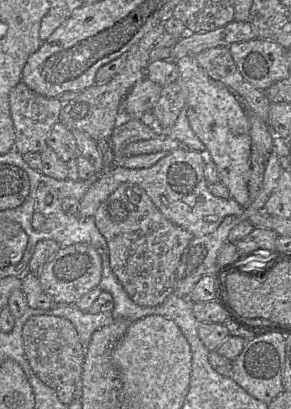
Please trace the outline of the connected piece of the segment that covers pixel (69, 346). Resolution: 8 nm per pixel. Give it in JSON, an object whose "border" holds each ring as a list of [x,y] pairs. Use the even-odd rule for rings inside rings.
{"border":[[[49,315],[30,317],[22,329],[23,349],[34,374],[48,387],[56,390],[60,385],[79,380],[83,371],[84,349],[73,324],[66,318]]]}

